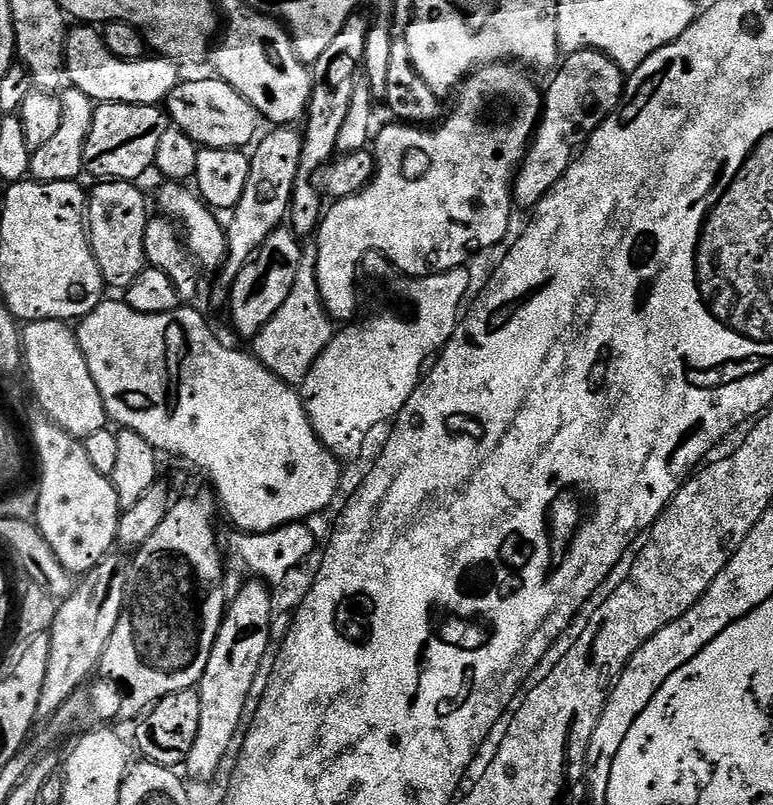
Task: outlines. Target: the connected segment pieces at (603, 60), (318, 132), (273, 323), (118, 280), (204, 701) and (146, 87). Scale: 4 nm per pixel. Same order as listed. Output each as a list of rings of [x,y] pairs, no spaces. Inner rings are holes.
[[[593,48],[567,53],[556,74],[552,85],[546,88],[546,111],[534,147],[514,181],[515,203],[527,210],[535,209],[544,195],[555,188],[594,130],[598,130],[598,126],[602,126],[602,122],[606,122],[608,115],[625,99],[626,73],[606,54]]]
[[[354,14],[342,26],[342,30],[338,34],[338,38],[334,38],[334,42],[330,44],[326,50],[326,54],[322,54],[322,58],[318,61],[318,69],[320,68],[320,76],[315,81],[312,90],[312,102],[308,105],[308,115],[306,117],[306,130],[303,129],[304,146],[302,148],[302,158],[300,159],[300,176],[312,176],[321,171],[325,164],[331,164],[338,152],[338,136],[342,134],[342,126],[346,123],[346,114],[350,111],[350,102],[354,99],[354,90],[358,87],[356,75],[361,75],[362,65],[364,63],[364,55],[366,54],[366,40],[368,38],[368,30],[370,24],[366,19],[363,20],[360,14]]]
[[[308,240],[301,247],[302,262],[299,263],[298,275],[286,302],[276,312],[263,330],[253,337],[252,352],[257,360],[271,370],[280,380],[293,387],[303,385],[312,366],[317,362],[336,333],[336,326],[321,300],[318,288],[318,246],[314,240]]]
[[[105,180],[87,193],[86,227],[92,253],[102,270],[102,278],[109,289],[127,288],[142,274],[146,266],[146,226],[150,219],[148,200],[139,187],[131,180]]]
[[[263,582],[252,583],[256,584],[246,585],[233,600],[231,597],[224,621],[218,630],[218,638],[214,642],[214,650],[210,650],[210,662],[206,662],[206,670],[198,685],[202,718],[198,726],[198,738],[194,738],[194,750],[190,750],[186,761],[188,776],[193,781],[213,780],[217,770],[229,759],[228,751],[232,743],[234,748],[238,733],[245,723],[244,711],[250,708],[248,695],[254,686],[254,676],[262,663],[262,656],[267,653],[267,647],[272,642],[274,609],[272,596],[268,593],[271,592],[269,585]]]
[[[76,26],[68,33],[66,68],[68,83],[73,88],[101,104],[137,104],[138,106],[160,106],[175,88],[182,83],[181,65],[167,58],[145,58],[142,60],[119,60],[106,46],[101,29],[96,26]]]

